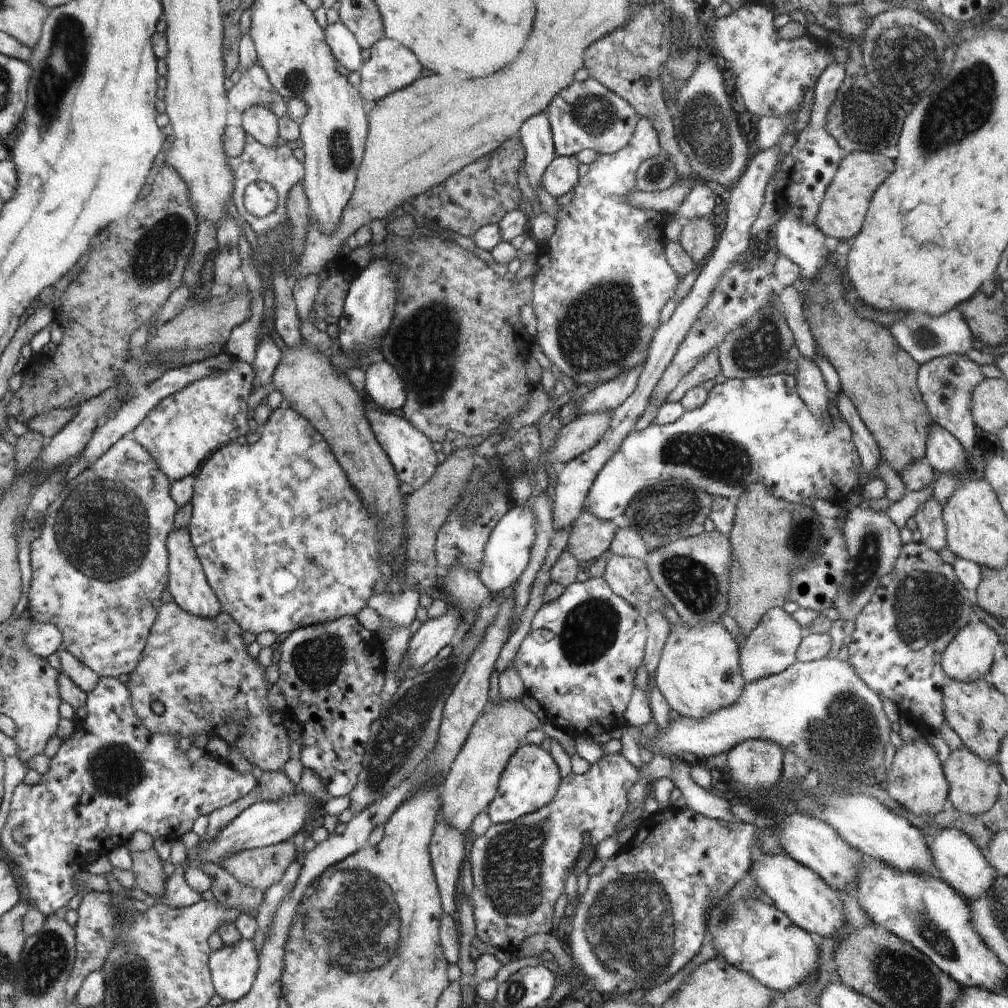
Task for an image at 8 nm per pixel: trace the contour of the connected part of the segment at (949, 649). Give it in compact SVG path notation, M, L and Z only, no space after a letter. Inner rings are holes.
M978 620L963 626L942 653L941 665L948 680L973 683L983 679L994 664L998 635Z

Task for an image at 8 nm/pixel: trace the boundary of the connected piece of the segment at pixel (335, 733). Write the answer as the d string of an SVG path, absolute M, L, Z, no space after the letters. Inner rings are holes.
M343 616L329 623L318 623L302 627L292 634L283 636L276 647L280 649L280 671L276 683L280 685L285 696L286 713L299 722L303 746L301 761L306 769L319 774L331 797L350 794L359 782L364 768L364 748L371 738L372 724L381 714L380 692L384 686L384 645L376 638L376 633L360 626L360 622L352 616Z

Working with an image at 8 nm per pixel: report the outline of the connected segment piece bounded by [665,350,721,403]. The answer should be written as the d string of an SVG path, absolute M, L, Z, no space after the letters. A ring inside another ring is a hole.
M717 350L710 351L708 355L698 363L682 380L672 389L672 392L666 396L666 403L678 403L683 399L683 396L695 386L702 385L707 380L716 378L721 372L719 365L719 356Z

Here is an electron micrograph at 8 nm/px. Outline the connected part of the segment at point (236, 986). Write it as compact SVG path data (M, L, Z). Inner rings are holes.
M242 938L235 945L222 945L218 950L212 951L209 958L209 971L213 982L215 994L228 1001L237 1001L244 998L252 990L258 970L258 954L254 952L254 944Z

